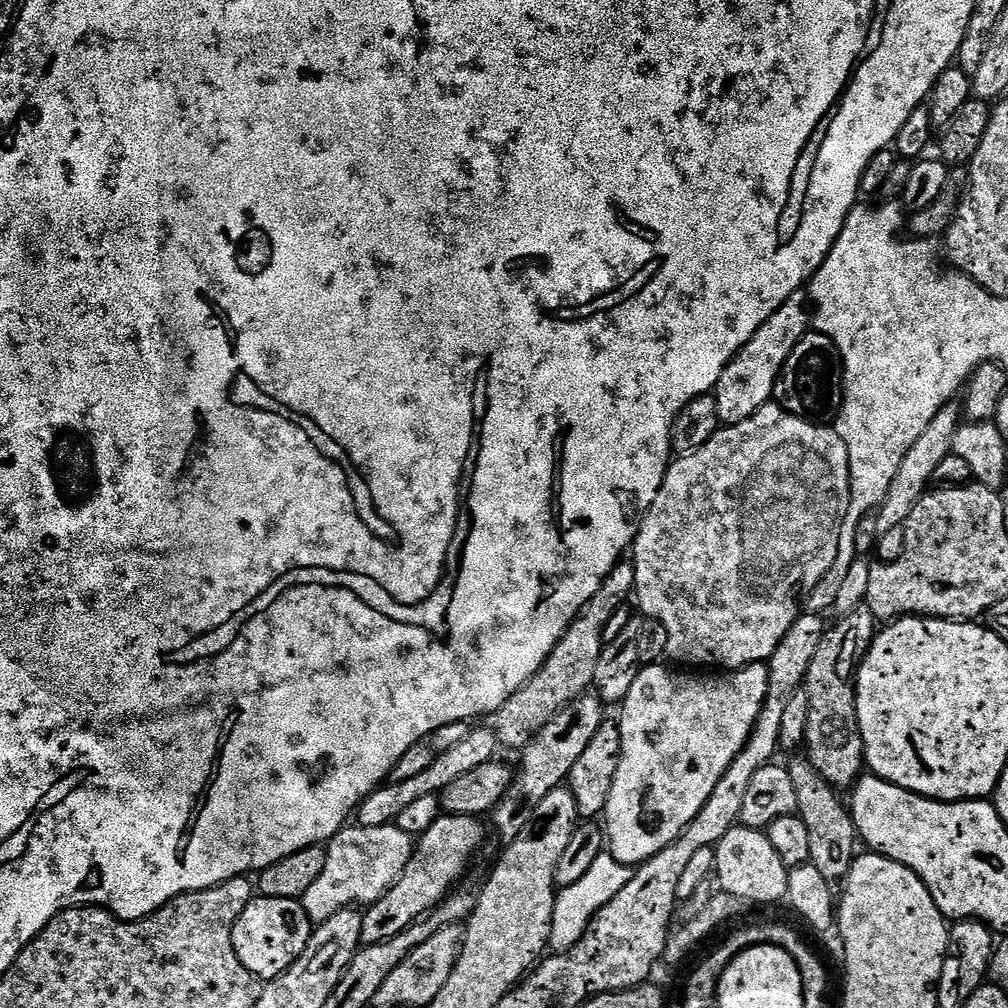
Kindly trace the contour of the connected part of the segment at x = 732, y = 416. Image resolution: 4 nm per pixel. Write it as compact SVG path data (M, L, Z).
M801 290L795 292L791 298L779 308L777 312L767 322L762 325L758 331L750 338L750 342L746 342L746 346L741 348L731 362L728 369L724 372L719 384L714 389L714 395L718 402L721 421L725 425L740 424L744 420L748 420L773 399L772 396L777 395L780 377L784 374L784 367L790 358L790 354L794 354L794 346L798 346L798 342L807 332L810 331L810 296L807 291Z

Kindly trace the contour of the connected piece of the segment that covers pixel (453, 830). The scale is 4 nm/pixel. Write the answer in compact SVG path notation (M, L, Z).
M441 814L435 822L419 837L412 853L412 860L408 863L400 881L384 895L377 904L371 905L363 913L362 941L365 945L381 944L398 934L402 934L412 924L419 924L433 909L440 907L448 899L456 884L468 872L472 859L480 852L480 847L488 840L488 832L484 829L485 821L479 816L453 816Z

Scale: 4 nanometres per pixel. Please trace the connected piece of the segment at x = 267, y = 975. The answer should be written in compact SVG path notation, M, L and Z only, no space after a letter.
M259 895L247 904L235 924L232 941L239 961L262 982L275 980L309 951L314 925L300 900Z

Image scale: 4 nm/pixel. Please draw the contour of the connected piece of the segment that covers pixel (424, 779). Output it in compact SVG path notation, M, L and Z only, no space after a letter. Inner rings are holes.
M491 727L480 728L477 732L469 734L465 740L457 742L453 748L441 751L434 766L430 770L422 770L415 778L408 778L406 782L388 782L376 789L375 792L365 798L358 809L358 824L361 828L381 828L387 824L395 824L404 810L414 806L420 798L434 796L443 792L450 782L458 782L462 774L470 774L470 770L478 770L478 766L489 764L497 755L498 736ZM360 816L360 820L359 820Z

